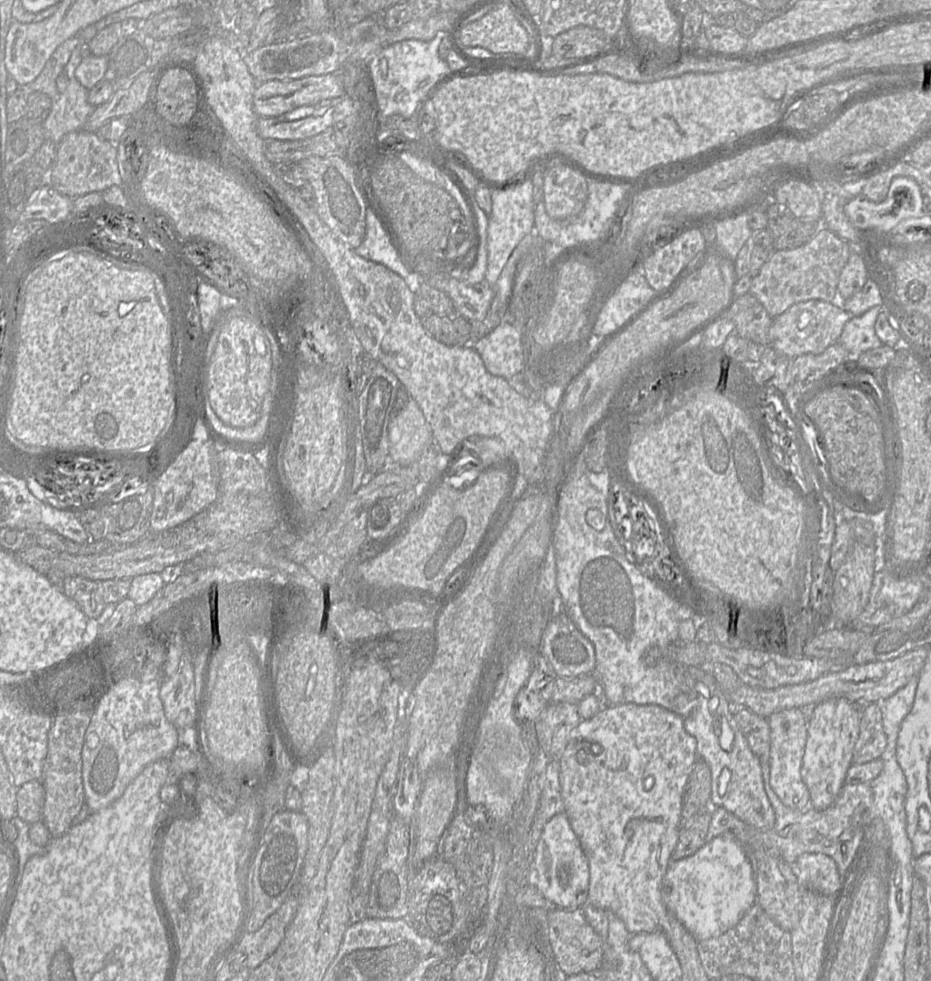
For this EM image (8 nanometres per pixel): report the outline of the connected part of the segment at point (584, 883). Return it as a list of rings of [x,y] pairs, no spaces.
[[[558,813],[543,827],[535,849],[529,883],[555,907],[575,910],[581,909],[587,903],[589,882],[589,864],[580,840],[573,831],[566,813]]]

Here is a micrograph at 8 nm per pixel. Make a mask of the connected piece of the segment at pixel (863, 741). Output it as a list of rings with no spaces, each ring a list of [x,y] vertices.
[[[876,702],[865,704],[861,709],[860,732],[853,750],[853,763],[862,764],[880,758],[886,745],[880,707]]]

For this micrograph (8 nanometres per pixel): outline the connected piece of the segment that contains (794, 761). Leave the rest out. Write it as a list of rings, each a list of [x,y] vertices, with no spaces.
[[[801,708],[777,711],[768,718],[770,727],[770,785],[785,806],[804,810],[811,806],[811,797],[802,780],[801,765],[807,741],[807,716]]]

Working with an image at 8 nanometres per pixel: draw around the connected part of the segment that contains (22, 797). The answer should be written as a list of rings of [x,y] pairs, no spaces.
[[[31,780],[18,788],[16,795],[17,816],[33,824],[42,820],[43,807],[45,803],[45,790],[38,780]]]

